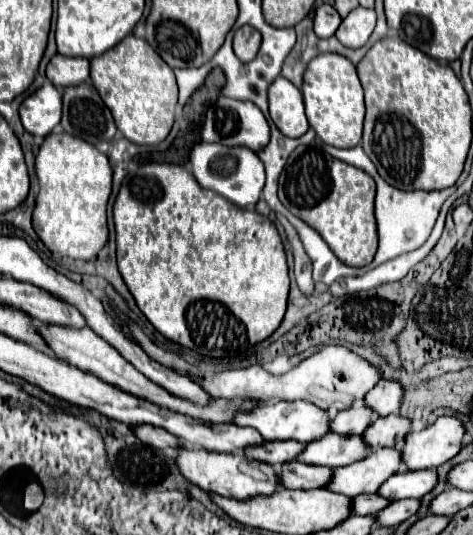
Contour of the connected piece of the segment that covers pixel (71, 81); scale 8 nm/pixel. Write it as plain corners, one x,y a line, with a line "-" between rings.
53,55
47,65
47,79
59,89
69,85
79,85
89,77
89,59
85,57
65,57

